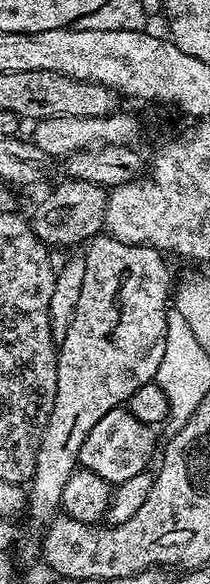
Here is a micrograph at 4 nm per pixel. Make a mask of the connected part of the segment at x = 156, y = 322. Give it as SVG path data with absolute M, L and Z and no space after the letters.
M101 233L87 244L83 257L86 274L82 277L78 309L74 309L74 321L70 321L70 329L66 329L66 337L58 345L54 409L50 409L50 421L42 433L34 473L26 491L26 516L39 529L47 528L61 510L62 489L66 489L66 481L70 481L76 471L86 433L90 433L106 413L115 407L124 407L142 385L155 380L158 365L162 365L162 353L166 351L166 321L174 280L164 264L165 256L154 247L130 245L118 241L113 235Z

